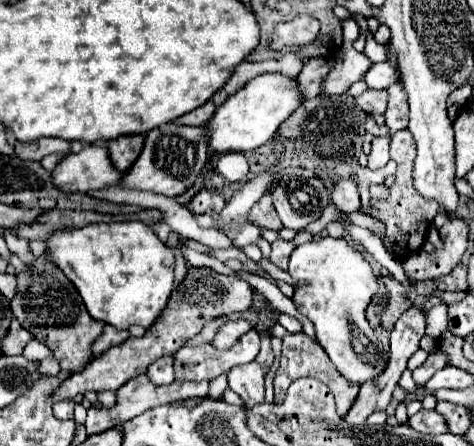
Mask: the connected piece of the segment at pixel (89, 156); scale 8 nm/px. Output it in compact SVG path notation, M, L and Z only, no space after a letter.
M87 145L79 153L63 157L51 171L51 181L63 193L89 193L117 183L119 175L111 167L105 147Z

